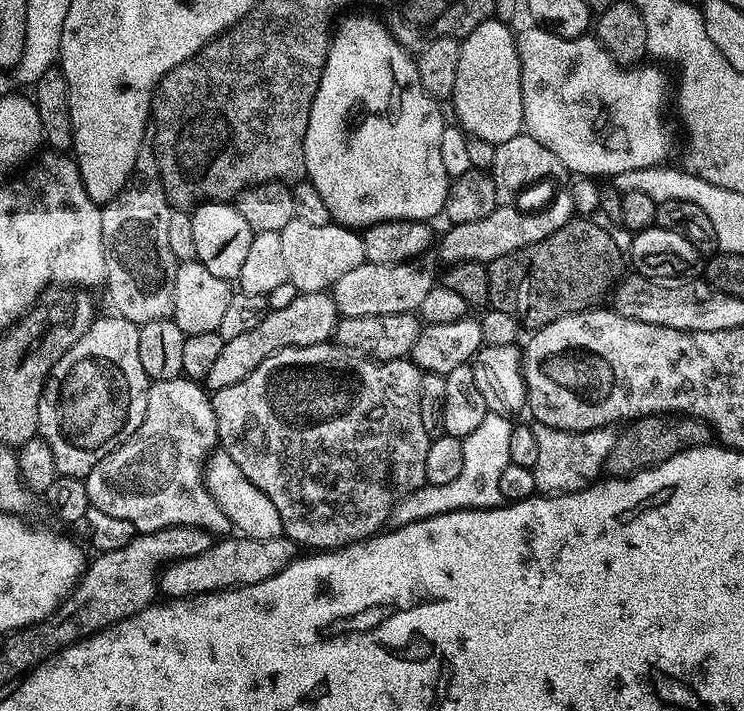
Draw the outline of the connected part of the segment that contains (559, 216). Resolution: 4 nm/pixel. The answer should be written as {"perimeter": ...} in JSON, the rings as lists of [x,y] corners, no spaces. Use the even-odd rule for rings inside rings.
{"perimeter":[[[560,192],[553,198],[552,204],[545,206],[541,212],[519,212],[516,206],[497,206],[486,218],[478,218],[478,222],[462,222],[453,224],[444,237],[439,237],[440,256],[445,265],[455,266],[473,260],[482,265],[489,265],[493,260],[502,258],[502,254],[510,254],[514,250],[522,250],[522,246],[534,246],[534,242],[542,242],[542,238],[550,238],[554,230],[562,230],[566,222],[574,218],[576,204],[568,192]]]}

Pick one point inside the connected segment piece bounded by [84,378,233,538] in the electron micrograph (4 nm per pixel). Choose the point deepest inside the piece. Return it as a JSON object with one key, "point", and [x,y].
{"point":[154,479]}

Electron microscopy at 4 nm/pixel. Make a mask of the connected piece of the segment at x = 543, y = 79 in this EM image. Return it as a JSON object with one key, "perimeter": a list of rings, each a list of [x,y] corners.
{"perimeter":[[[539,26],[531,27],[516,32],[523,131],[538,138],[546,150],[551,150],[564,163],[569,173],[577,172],[580,176],[615,178],[630,170],[657,167],[668,152],[668,132],[660,117],[660,107],[664,104],[664,78],[659,70],[616,64],[595,35],[585,34],[571,40]]]}

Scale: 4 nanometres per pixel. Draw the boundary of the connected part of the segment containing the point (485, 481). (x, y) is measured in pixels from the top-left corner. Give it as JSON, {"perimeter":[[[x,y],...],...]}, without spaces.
{"perimeter":[[[489,410],[486,418],[482,418],[478,430],[470,434],[464,440],[462,458],[468,464],[468,476],[458,474],[454,482],[446,482],[446,486],[434,486],[425,483],[423,488],[406,494],[392,508],[388,516],[388,524],[392,528],[410,526],[412,522],[425,520],[438,514],[457,512],[463,508],[499,508],[505,503],[502,498],[502,490],[498,490],[498,481],[502,470],[510,464],[510,430],[513,421],[507,416],[499,416],[498,413]]]}

